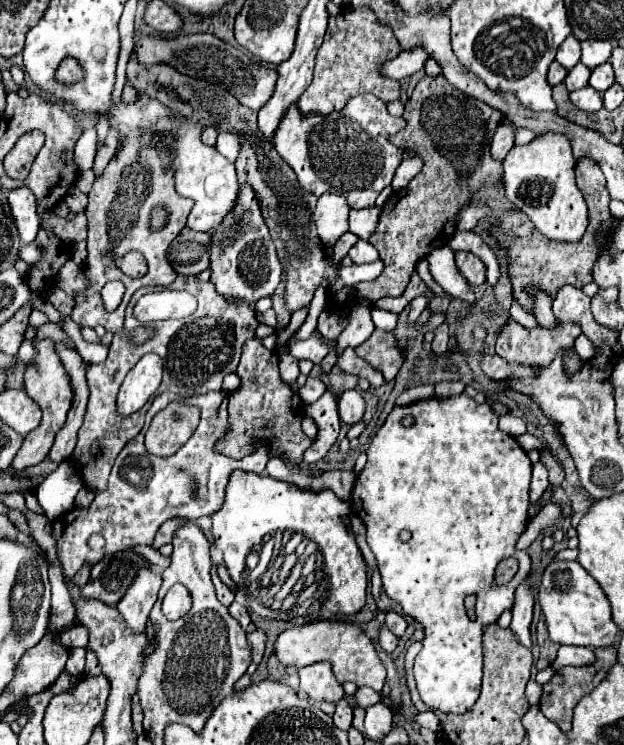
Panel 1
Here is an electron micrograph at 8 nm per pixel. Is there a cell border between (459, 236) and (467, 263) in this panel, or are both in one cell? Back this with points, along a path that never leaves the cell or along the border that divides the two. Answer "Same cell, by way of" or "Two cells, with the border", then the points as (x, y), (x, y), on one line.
Two cells, with the border (455, 252), (472, 252), (474, 255), (477, 255), (481, 260), (483, 260), (483, 262), (486, 264), (487, 269), (486, 283)

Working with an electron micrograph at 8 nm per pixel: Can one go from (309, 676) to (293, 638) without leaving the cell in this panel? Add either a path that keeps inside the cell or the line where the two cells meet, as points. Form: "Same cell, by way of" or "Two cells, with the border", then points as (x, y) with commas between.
Two cells, with the border (299, 668), (327, 661), (329, 664), (332, 664), (336, 679), (343, 684)

